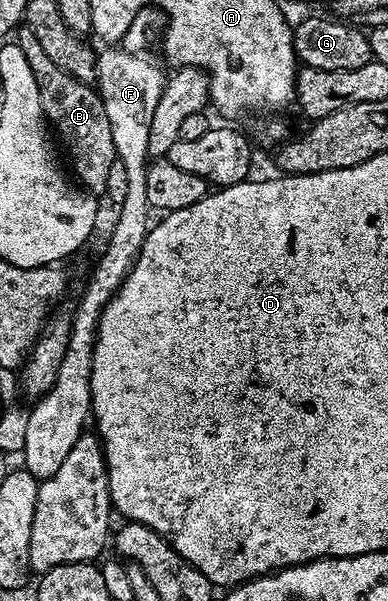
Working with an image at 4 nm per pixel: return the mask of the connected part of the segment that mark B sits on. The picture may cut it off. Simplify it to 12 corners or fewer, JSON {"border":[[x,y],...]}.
{"border":[[21,26],[44,117],[75,178],[104,195],[114,133],[95,86],[70,77]]}

